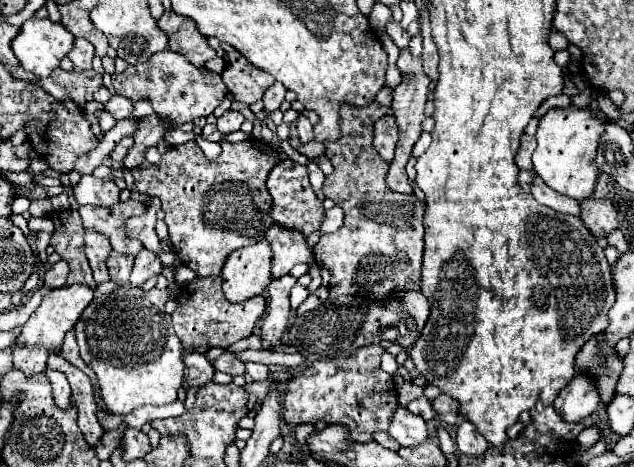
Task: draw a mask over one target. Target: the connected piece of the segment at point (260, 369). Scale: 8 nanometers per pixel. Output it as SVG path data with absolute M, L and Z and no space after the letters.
M246 363L246 373L252 377L252 381L266 381L270 369L262 363Z

